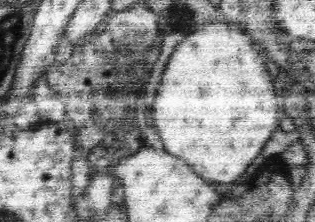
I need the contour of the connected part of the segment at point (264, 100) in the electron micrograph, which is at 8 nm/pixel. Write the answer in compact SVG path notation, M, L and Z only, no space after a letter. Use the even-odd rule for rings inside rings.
M223 18L210 19L203 24L176 46L166 64L154 98L154 125L160 130L160 140L166 152L186 160L186 165L202 179L230 184L244 176L272 132L280 129L280 92L272 82L273 74L266 70L265 54L254 48L253 39L245 28L231 26Z

